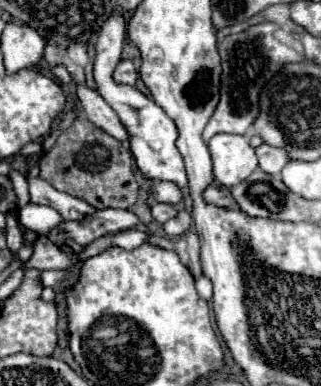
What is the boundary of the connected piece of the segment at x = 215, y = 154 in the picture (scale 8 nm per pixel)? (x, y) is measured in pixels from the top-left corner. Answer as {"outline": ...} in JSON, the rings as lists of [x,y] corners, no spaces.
{"outline":[[[218,133],[210,139],[208,149],[212,155],[214,179],[224,187],[242,183],[252,171],[258,169],[256,153],[244,135]]]}

